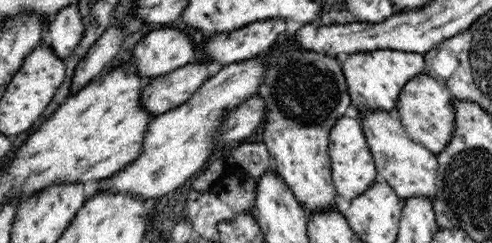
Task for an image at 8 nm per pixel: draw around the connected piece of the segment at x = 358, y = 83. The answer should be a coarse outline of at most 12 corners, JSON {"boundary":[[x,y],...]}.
{"boundary":[[357,52],[340,59],[352,108],[395,118],[424,55]]}

